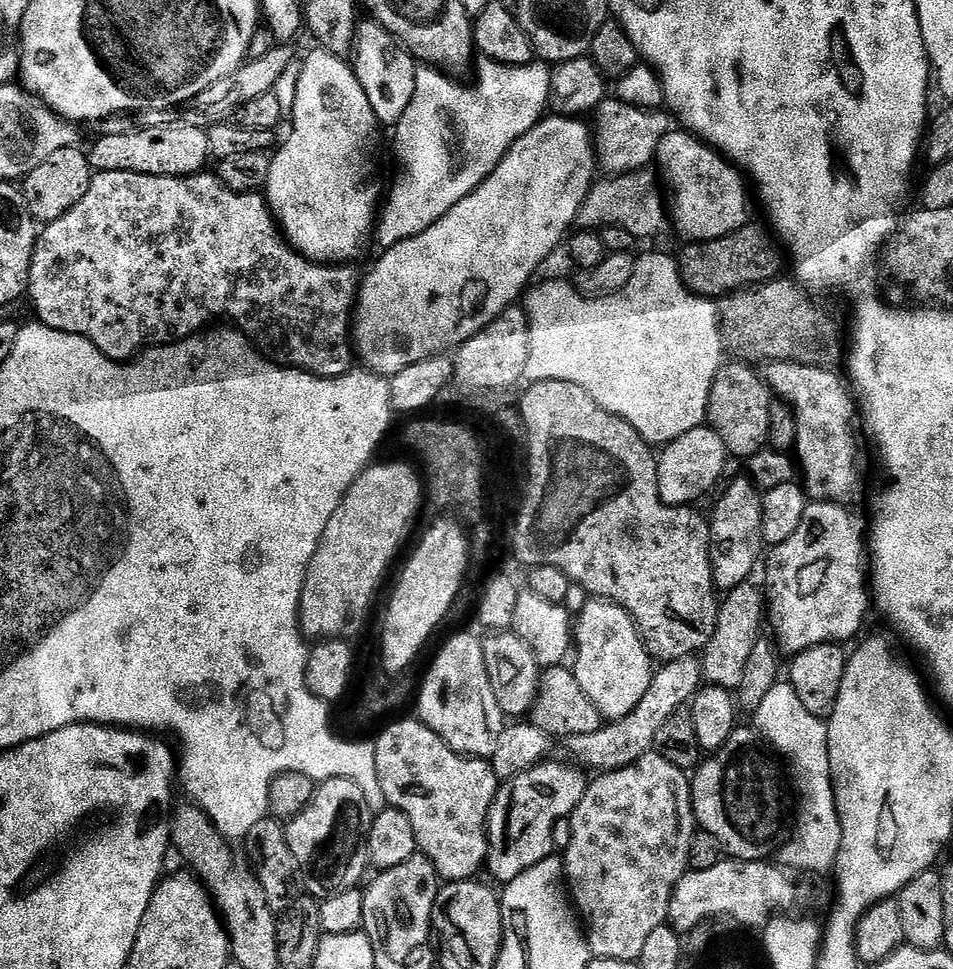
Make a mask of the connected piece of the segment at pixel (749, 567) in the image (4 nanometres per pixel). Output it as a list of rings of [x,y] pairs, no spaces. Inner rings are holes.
[[[748,478],[736,480],[720,496],[716,509],[710,516],[710,535],[708,536],[708,557],[712,567],[712,583],[721,593],[727,594],[740,584],[753,579],[752,571],[762,560],[762,518],[764,506],[762,496]]]

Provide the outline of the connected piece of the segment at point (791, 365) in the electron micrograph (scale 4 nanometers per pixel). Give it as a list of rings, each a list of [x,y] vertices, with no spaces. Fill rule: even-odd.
[[[787,360],[786,362],[772,362],[767,365],[762,372],[762,379],[764,383],[772,389],[773,395],[778,398],[780,396],[792,408],[792,416],[796,419],[796,454],[794,453],[794,460],[798,465],[799,475],[804,475],[804,480],[802,479],[802,487],[806,493],[807,499],[812,502],[817,500],[848,502],[848,499],[855,494],[860,486],[860,444],[856,441],[856,432],[858,436],[858,428],[857,425],[856,428],[852,425],[852,419],[857,419],[858,416],[858,404],[854,399],[854,392],[849,386],[849,383],[842,376],[840,378],[838,375],[830,371],[832,370],[824,366],[814,368],[810,366],[802,366],[801,364],[796,364],[792,360]]]

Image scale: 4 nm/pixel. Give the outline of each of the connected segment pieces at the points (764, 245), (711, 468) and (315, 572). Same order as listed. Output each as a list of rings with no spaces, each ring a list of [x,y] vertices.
[[[752,222],[722,238],[689,243],[689,248],[678,256],[680,277],[688,291],[695,296],[719,298],[727,296],[729,292],[737,292],[740,288],[777,279],[781,275],[780,256],[776,253],[777,245],[773,237],[765,232]]]
[[[703,424],[665,445],[657,457],[656,486],[660,501],[666,505],[687,507],[694,504],[719,480],[726,466],[728,451],[721,436]]]
[[[378,464],[365,468],[360,477],[348,487],[343,502],[338,510],[334,510],[318,542],[318,550],[314,550],[314,558],[308,563],[300,595],[300,631],[309,641],[352,638],[348,636],[354,635],[363,626],[364,619],[368,616],[368,607],[372,604],[372,595],[375,594],[384,571],[391,566],[404,535],[411,530],[412,519],[420,508],[422,480],[417,469],[412,469],[408,464]]]

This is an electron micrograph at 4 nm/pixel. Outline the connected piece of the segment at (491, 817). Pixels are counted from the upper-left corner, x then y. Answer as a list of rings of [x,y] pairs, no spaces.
[[[548,763],[536,764],[530,770],[520,772],[511,780],[501,783],[496,789],[496,797],[488,811],[486,872],[493,876],[493,881],[500,880],[501,885],[508,884],[514,878],[518,878],[518,874],[530,870],[530,866],[538,866],[538,862],[553,855],[552,835],[555,823],[559,819],[571,817],[573,809],[571,803],[563,804],[560,801],[560,792],[556,789],[556,784],[585,783],[585,773],[579,767],[571,763]]]

